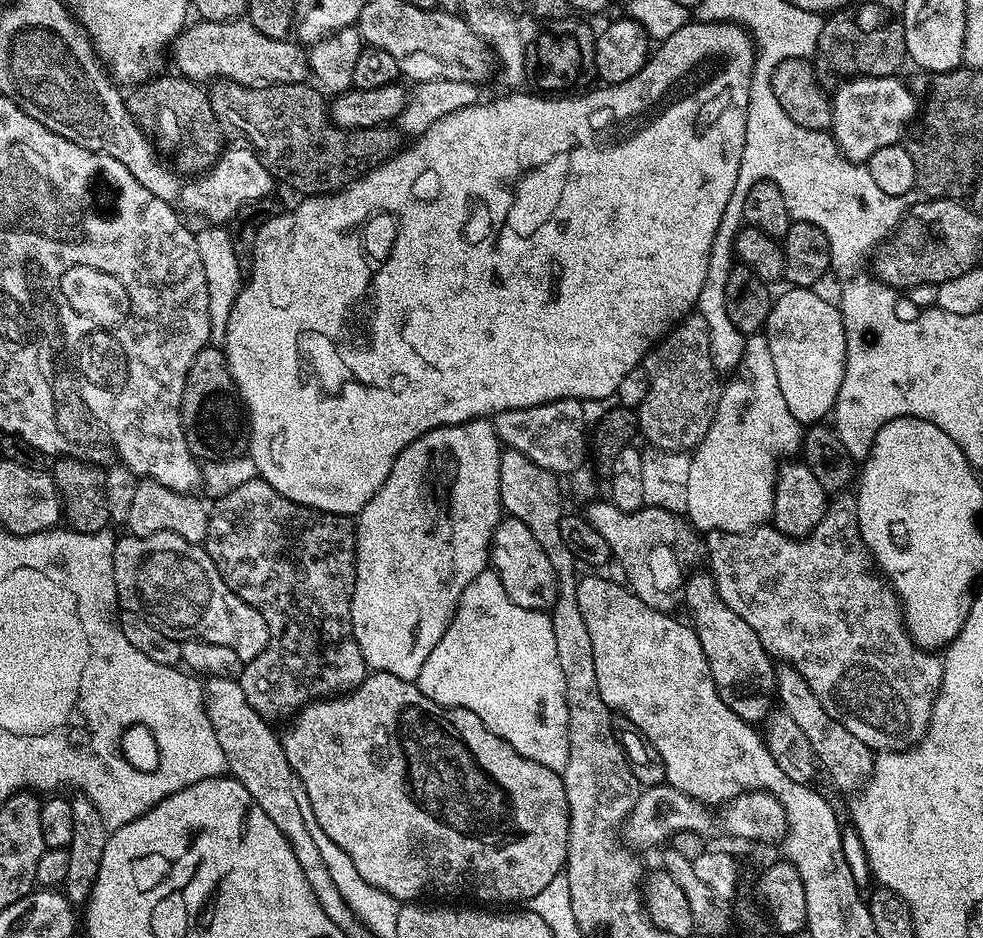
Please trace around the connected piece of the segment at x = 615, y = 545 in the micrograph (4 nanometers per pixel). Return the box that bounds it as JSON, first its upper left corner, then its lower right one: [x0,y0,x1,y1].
[586,502,686,613]

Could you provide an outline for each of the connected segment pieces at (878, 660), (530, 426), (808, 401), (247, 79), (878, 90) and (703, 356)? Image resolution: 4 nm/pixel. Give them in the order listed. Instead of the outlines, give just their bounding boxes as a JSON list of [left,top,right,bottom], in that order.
[[706,495,944,753],[494,400,586,474],[766,287,846,426],[170,18,289,88],[830,76,918,162],[638,314,722,452]]

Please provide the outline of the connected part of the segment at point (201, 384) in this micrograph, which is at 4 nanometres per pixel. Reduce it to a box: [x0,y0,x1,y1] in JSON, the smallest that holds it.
[180,346,250,461]

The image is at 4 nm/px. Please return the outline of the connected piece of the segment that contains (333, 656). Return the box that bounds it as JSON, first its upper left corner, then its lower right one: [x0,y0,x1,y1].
[206,478,366,718]

